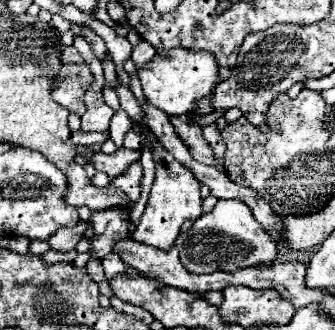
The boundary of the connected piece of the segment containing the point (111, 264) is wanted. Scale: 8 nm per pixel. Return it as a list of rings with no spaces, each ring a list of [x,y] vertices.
[[[111,251],[102,260],[102,265],[107,280],[122,273],[125,270],[125,265],[115,252]]]

